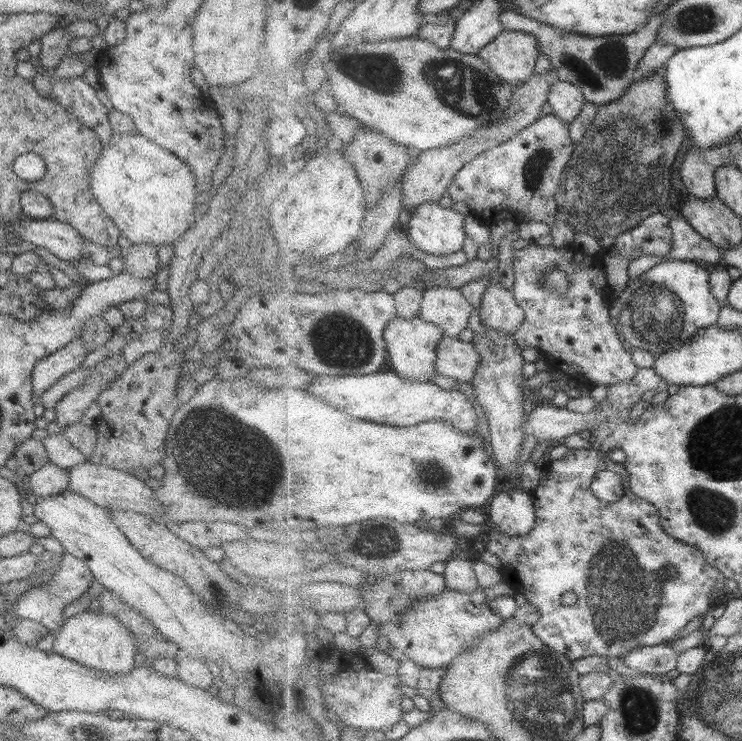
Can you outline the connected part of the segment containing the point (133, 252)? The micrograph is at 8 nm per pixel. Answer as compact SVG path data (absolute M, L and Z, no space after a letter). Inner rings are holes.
M145 243L132 244L124 255L123 269L137 278L153 277L161 268L157 257L158 248Z

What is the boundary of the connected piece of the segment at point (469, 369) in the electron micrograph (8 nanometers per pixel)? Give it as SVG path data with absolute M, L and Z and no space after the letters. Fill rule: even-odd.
M444 335L437 347L436 370L455 381L471 384L481 359L473 342Z

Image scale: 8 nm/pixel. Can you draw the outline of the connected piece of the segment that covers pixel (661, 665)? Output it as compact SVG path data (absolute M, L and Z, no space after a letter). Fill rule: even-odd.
M671 644L639 647L627 653L622 659L625 666L641 673L665 675L677 668L679 652Z

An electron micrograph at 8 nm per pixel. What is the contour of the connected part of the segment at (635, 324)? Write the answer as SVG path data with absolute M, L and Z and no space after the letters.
M671 259L669 261L663 261L656 264L654 267L651 267L648 271L644 272L641 276L636 278L628 279L626 287L623 292L617 297L617 299L622 303L622 311L620 312L619 323L621 324L621 335L625 342L629 342L634 349L641 348L651 352L654 357L657 357L665 352L670 350L675 350L684 344L687 344L691 341L695 335L701 329L706 329L718 324L720 317L720 312L722 311L723 304L720 303L720 300L715 296L715 293L712 291L710 285L710 273L711 269L706 266L698 263L697 261L682 261L677 259Z

